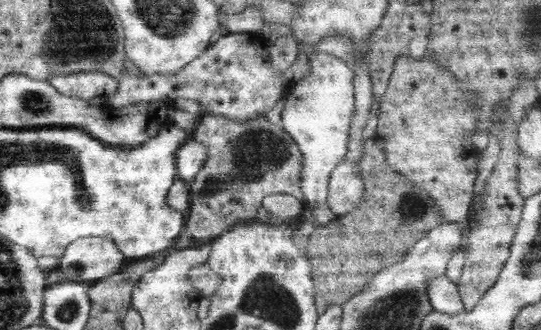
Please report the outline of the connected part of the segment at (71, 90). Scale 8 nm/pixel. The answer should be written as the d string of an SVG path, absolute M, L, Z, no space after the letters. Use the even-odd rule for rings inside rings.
M84 71L66 75L58 74L58 76L50 78L48 83L52 84L52 86L58 89L58 92L64 96L80 98L86 101L89 101L91 98L96 98L96 96L107 96L105 97L105 100L107 100L107 98L114 96L114 94L118 92L118 79L100 71Z

